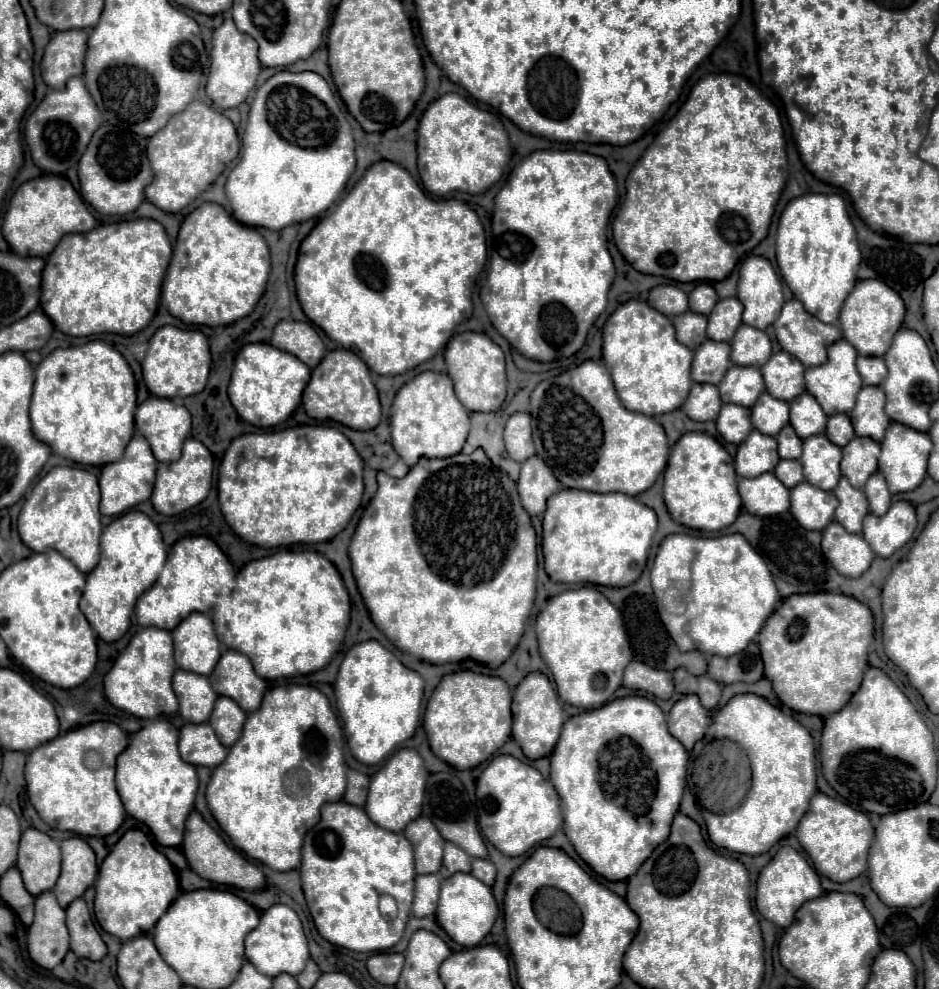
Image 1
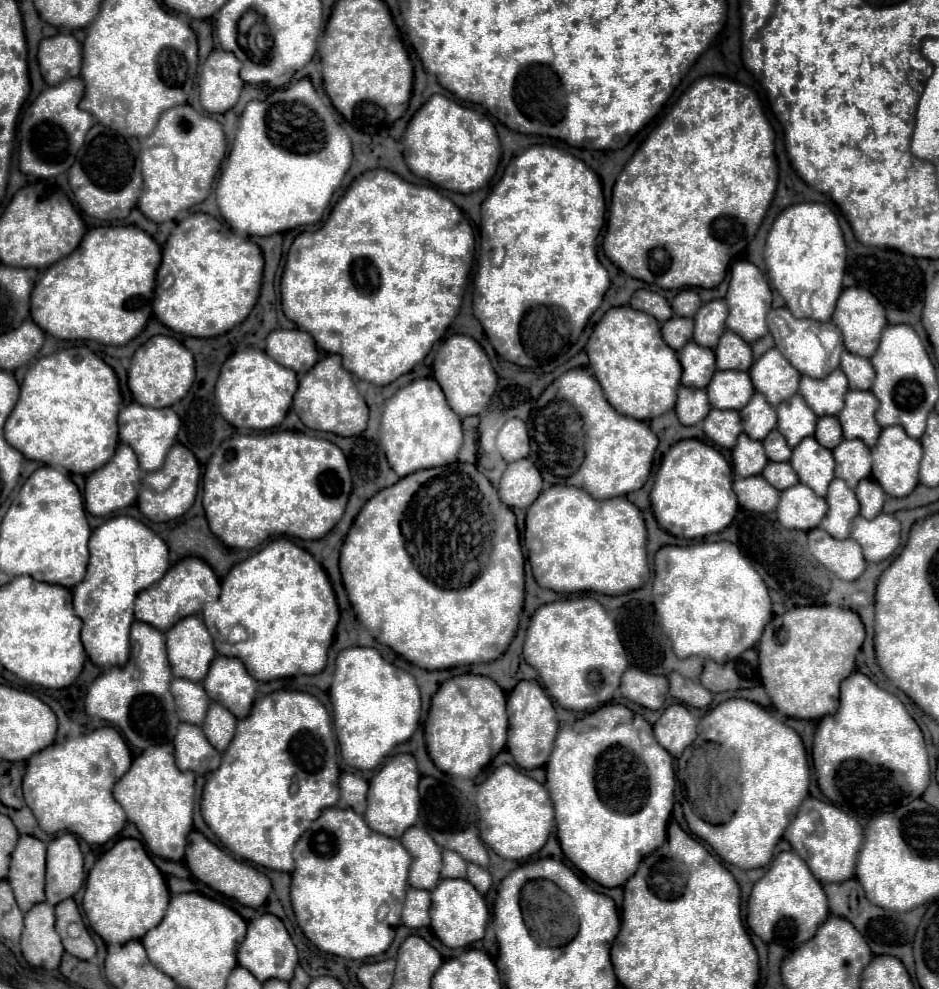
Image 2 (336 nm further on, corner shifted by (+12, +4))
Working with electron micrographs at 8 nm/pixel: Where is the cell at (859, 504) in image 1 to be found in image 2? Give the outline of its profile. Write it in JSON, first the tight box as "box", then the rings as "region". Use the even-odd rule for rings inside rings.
{"box":[822,478,860,540],"region":[[[834,478],[828,488],[826,502],[830,506],[828,514],[822,518],[822,528],[830,532],[830,536],[842,540],[850,532],[850,522],[858,514],[860,506],[852,488],[848,488],[840,478]]]}

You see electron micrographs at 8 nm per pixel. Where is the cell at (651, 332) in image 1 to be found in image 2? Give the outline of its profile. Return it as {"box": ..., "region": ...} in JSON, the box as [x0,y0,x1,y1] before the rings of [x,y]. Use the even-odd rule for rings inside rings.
{"box":[586,306,682,420],"region":[[[630,306],[610,308],[596,324],[586,344],[586,354],[590,358],[592,374],[602,384],[602,390],[616,412],[636,420],[652,420],[674,408],[682,364],[678,362],[676,352],[662,340],[660,324],[654,316]]]}

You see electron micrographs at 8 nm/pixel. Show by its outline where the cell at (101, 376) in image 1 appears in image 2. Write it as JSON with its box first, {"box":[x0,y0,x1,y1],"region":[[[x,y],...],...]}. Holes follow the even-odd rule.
{"box":[4,346,122,474],"region":[[[70,346],[36,360],[36,364],[28,368],[22,382],[18,404],[6,420],[4,436],[10,446],[18,448],[30,460],[40,460],[54,468],[62,468],[74,474],[90,474],[94,472],[94,468],[102,468],[102,464],[110,460],[114,448],[118,446],[116,418],[120,404],[122,398],[114,370],[102,358],[98,358],[90,348]]]}

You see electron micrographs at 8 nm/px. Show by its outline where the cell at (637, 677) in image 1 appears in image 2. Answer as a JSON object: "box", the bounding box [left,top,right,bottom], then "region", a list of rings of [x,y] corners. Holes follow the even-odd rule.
{"box":[620,668,668,710],"region":[[[628,668],[620,680],[620,692],[636,704],[658,710],[664,706],[668,694],[668,680],[666,676],[648,674],[638,668]]]}

